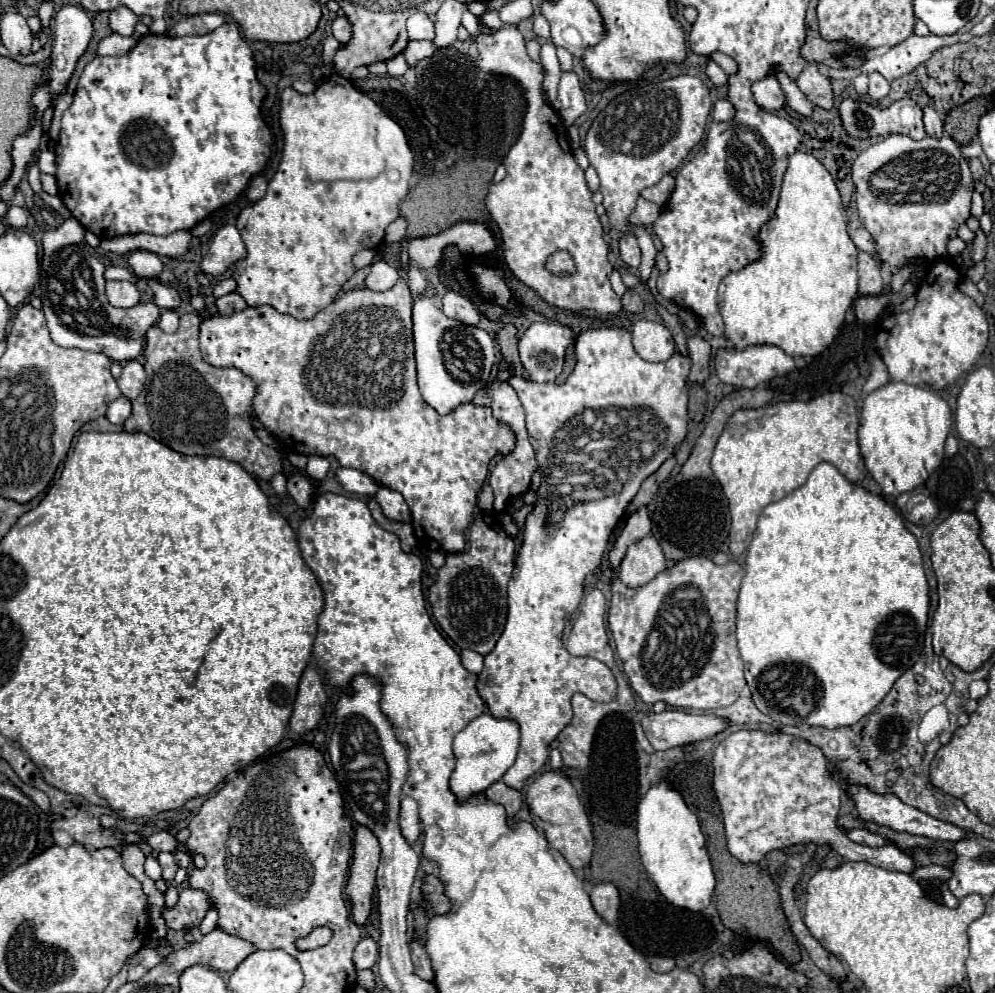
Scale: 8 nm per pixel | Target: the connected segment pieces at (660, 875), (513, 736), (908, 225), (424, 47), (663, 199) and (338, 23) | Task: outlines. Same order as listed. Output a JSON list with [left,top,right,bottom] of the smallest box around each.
[[636,783,714,911],[450,713,520,803],[852,133,974,273],[402,41,436,67],[642,175,674,205],[332,15,352,43]]

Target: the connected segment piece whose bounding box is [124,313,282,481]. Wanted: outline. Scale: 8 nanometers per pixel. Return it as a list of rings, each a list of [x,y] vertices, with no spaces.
[[[200,313],[180,317],[176,333],[164,333],[156,325],[146,333],[146,363],[148,373],[144,391],[132,401],[132,415],[124,423],[126,431],[142,431],[162,445],[182,455],[216,455],[240,463],[250,475],[270,481],[282,471],[280,453],[264,445],[254,433],[252,399],[256,383],[234,367],[212,367],[204,361],[198,349]]]

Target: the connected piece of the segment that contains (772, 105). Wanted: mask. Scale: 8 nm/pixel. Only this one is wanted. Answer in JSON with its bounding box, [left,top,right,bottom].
[752,75,786,111]

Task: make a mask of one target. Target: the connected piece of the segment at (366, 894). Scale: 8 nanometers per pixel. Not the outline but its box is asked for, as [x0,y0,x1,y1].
[345,825,380,925]

